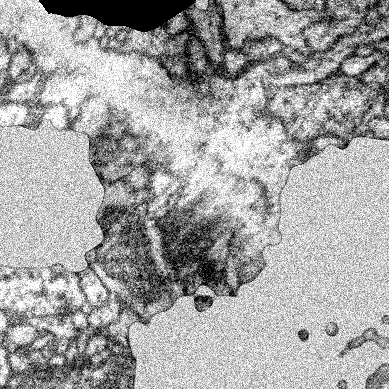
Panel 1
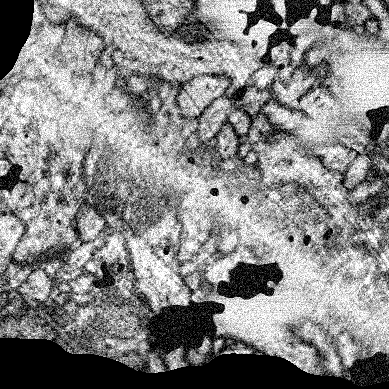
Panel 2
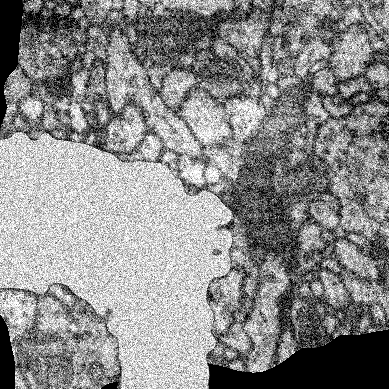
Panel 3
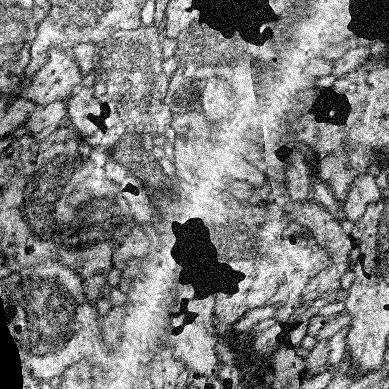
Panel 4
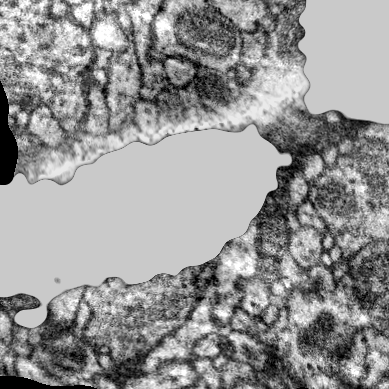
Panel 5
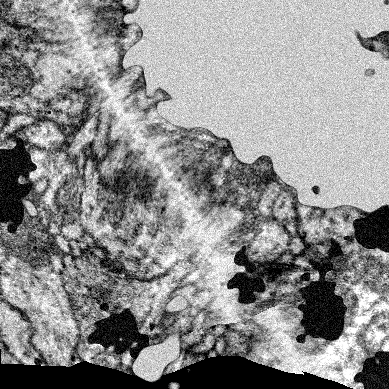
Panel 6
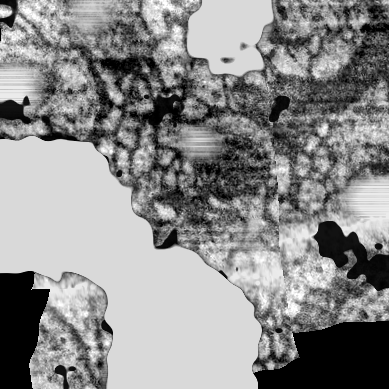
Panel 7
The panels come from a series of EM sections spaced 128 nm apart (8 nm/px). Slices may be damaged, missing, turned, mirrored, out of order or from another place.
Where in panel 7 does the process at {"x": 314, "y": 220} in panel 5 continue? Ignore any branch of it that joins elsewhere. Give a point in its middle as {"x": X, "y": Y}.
{"x": 322, "y": 161}

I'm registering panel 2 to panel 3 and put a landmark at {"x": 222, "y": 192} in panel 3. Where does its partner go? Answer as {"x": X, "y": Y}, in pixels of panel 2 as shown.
{"x": 198, "y": 148}

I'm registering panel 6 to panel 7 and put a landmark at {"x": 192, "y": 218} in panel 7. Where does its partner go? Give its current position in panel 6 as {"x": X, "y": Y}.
{"x": 145, "y": 242}

